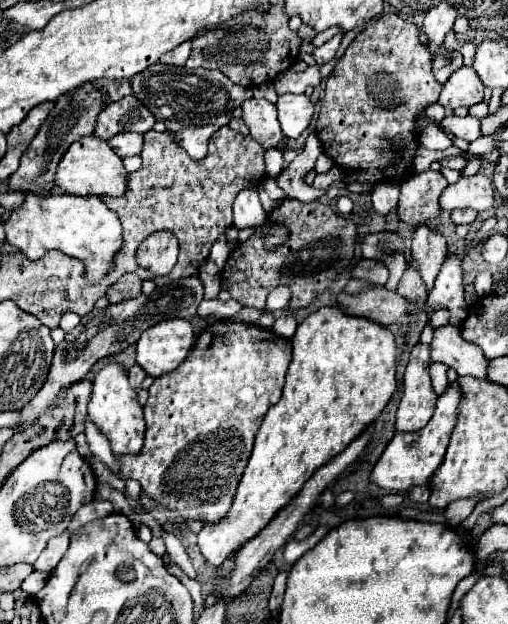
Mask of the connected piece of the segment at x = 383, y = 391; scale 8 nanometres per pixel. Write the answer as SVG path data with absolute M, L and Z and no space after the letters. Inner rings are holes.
M324 306L298 324L290 342L292 362L286 374L282 398L278 404L270 406L262 420L252 456L234 496L234 504L226 518L222 518L218 524L204 524L204 528L198 532L198 548L212 566L220 566L232 550L258 534L274 518L274 514L298 494L300 486L322 464L332 460L360 434L360 430L364 430L364 426L372 424L380 416L396 390L396 340L386 326L380 326L368 318L350 316L340 306Z

